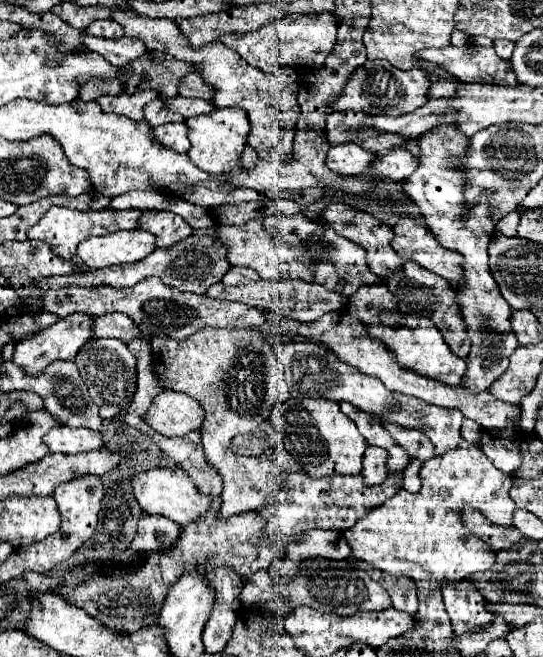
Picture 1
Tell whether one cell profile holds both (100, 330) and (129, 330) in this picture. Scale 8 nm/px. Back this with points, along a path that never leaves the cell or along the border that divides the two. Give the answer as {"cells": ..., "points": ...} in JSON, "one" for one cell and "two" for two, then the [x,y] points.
{"cells":"one","points":[[114,330]]}

